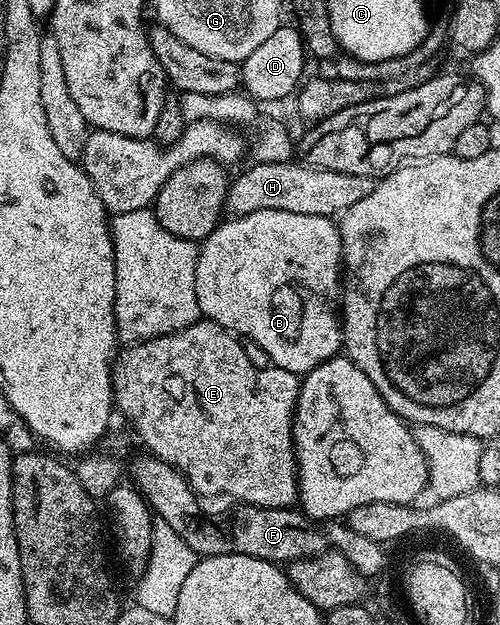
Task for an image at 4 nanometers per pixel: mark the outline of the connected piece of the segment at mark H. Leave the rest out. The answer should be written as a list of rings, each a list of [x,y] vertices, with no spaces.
[[[289,160],[252,163],[251,168],[241,173],[238,177],[235,176],[230,181],[227,198],[225,199],[225,212],[234,217],[255,213],[257,210],[287,210],[287,214],[315,214],[316,216],[337,218],[351,206],[355,206],[355,202],[367,198],[367,194],[371,194],[371,190],[375,190],[378,182],[378,177],[376,176],[339,174],[335,170],[315,168],[313,165],[304,162],[293,163]]]

